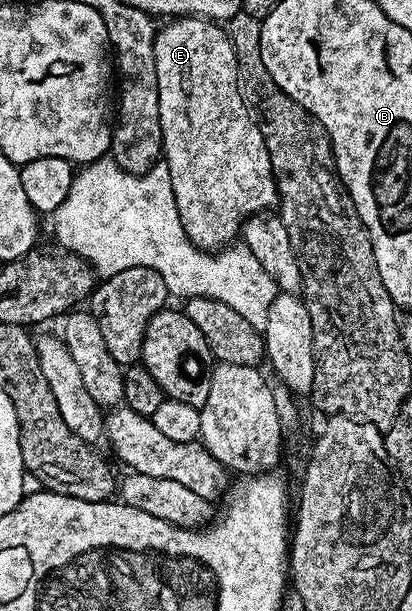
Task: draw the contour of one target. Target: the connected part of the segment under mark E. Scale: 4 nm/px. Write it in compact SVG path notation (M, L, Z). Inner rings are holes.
M174 17L167 23L170 24L163 31L161 28L154 36L154 60L156 61L156 85L158 86L158 100L160 101L160 129L162 130L164 162L172 181L172 193L176 193L176 209L180 213L180 221L184 225L184 233L197 247L218 249L223 245L229 244L239 234L242 224L251 215L265 212L277 204L278 186L274 180L272 161L268 157L268 149L264 145L264 137L260 133L258 124L238 88L236 53L234 52L234 46L230 40L227 28L219 25L217 22L197 17Z

